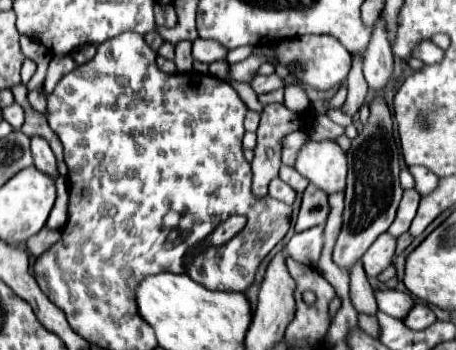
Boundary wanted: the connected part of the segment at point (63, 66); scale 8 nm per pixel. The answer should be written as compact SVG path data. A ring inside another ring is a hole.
M55 56L55 58L51 60L51 64L49 64L49 70L47 70L47 76L45 76L45 82L43 82L45 92L51 94L51 90L55 88L55 84L57 84L65 74L69 74L69 72L75 70L75 68L77 68L77 62L75 62L71 56L63 56L63 58Z

